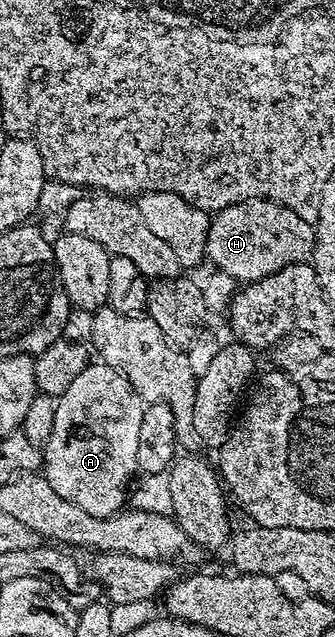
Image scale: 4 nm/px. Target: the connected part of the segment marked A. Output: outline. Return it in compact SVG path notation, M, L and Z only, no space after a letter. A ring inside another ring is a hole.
M90 363L71 382L71 387L67 387L67 391L56 398L55 404L57 410L53 416L51 435L43 446L43 476L51 483L51 487L55 487L55 491L59 491L59 495L63 495L63 499L75 503L75 507L83 507L87 515L109 517L126 504L129 480L137 473L135 454L139 447L143 402L131 383L127 383L127 379L111 366Z

